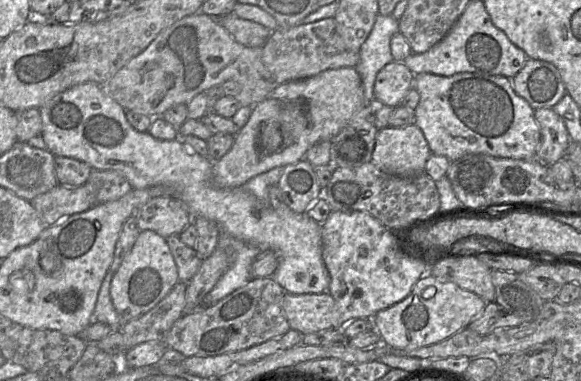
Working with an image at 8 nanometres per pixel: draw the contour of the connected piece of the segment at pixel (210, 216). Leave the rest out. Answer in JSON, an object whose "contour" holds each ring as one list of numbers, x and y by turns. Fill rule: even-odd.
{"contour":[[85,82,82,84,75,85,57,95,55,95,51,100,45,103,39,108,39,112,42,120,42,131,40,136,46,143,47,150,49,150,54,156,64,156,74,158,83,161,90,165,96,170,113,170,121,173,126,177,126,179,131,184,134,189,143,189,156,185,164,185,170,187,173,190,173,196,161,196,161,197,176,197,188,207,192,216,202,216,212,222,214,222,220,228,220,233,224,232,232,237,239,239,247,244,254,245,262,250,272,250,275,252,278,258,278,267,273,274,273,279,284,289,286,293,290,294,318,294,328,291,330,284,330,276,327,268,322,259,322,234,321,234,321,224,314,221,312,218,307,216,306,213,298,214,295,212,278,214,268,203,262,202,256,196,244,190,243,188,234,189,221,189,217,188,212,183,212,167,213,162,210,159,206,159,196,152,192,152,188,147,186,147,179,139,173,140,162,140,153,137,149,132,137,131,128,122,126,117,125,109,117,103,109,94,105,93,101,86,94,82]]}

